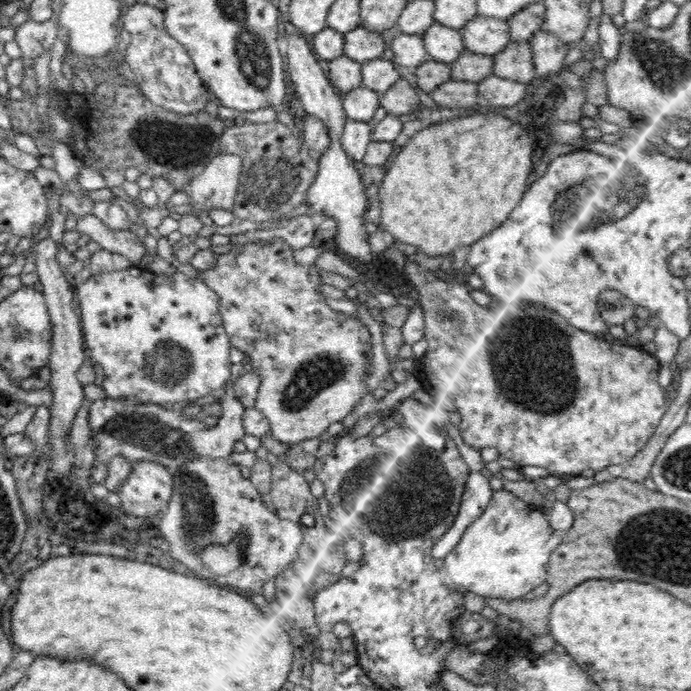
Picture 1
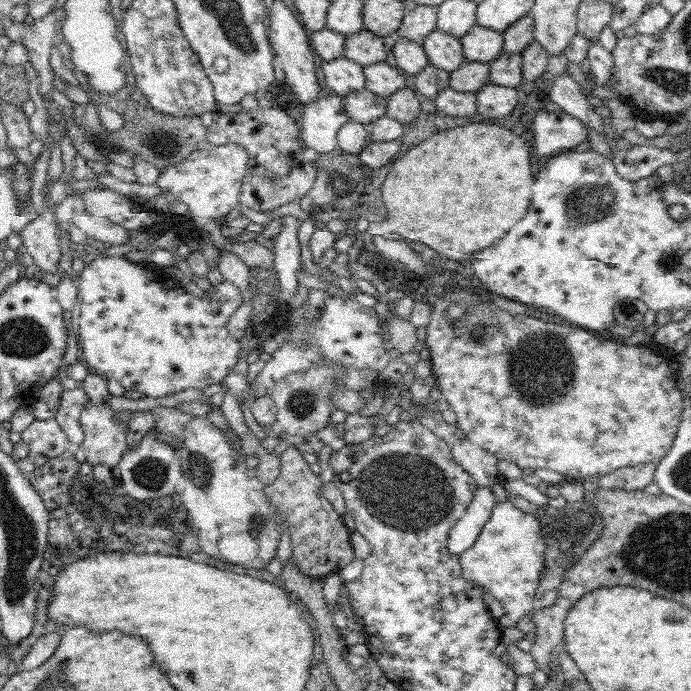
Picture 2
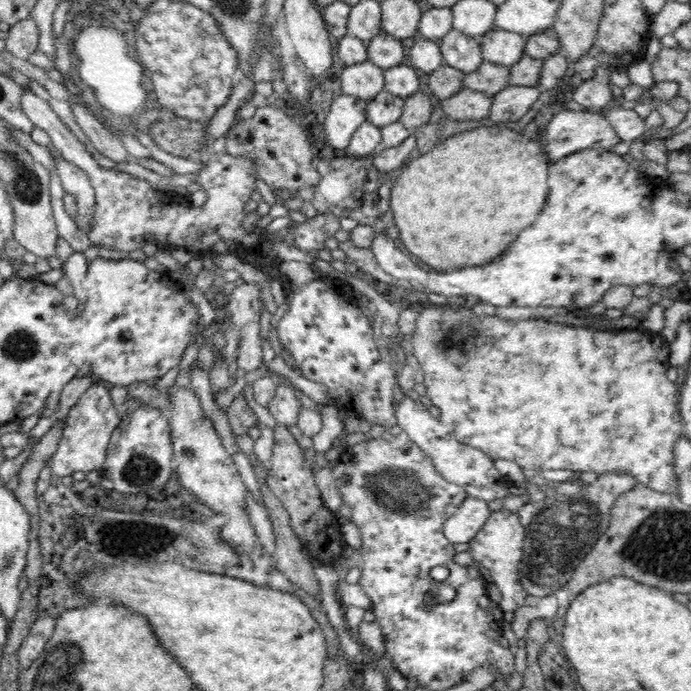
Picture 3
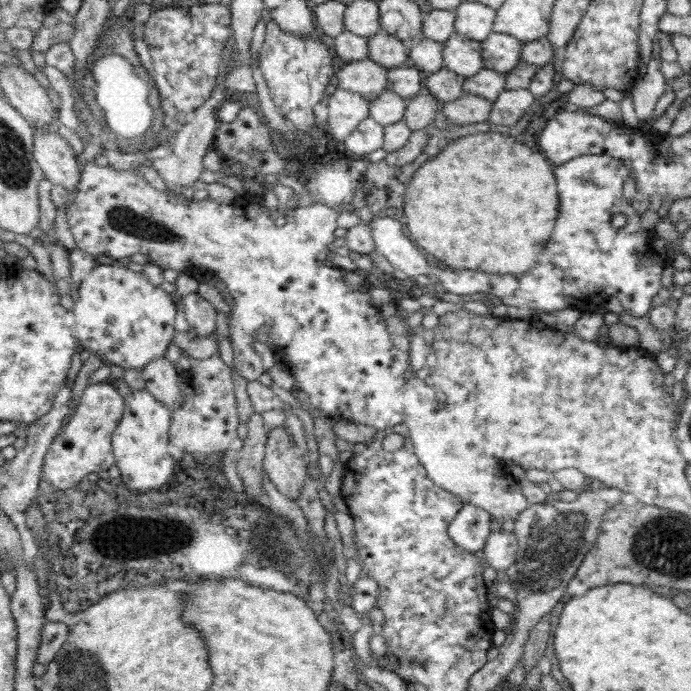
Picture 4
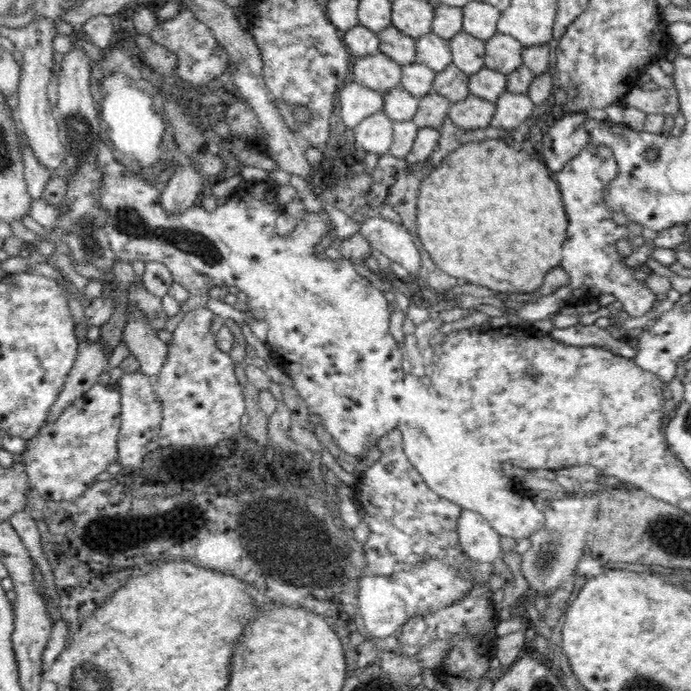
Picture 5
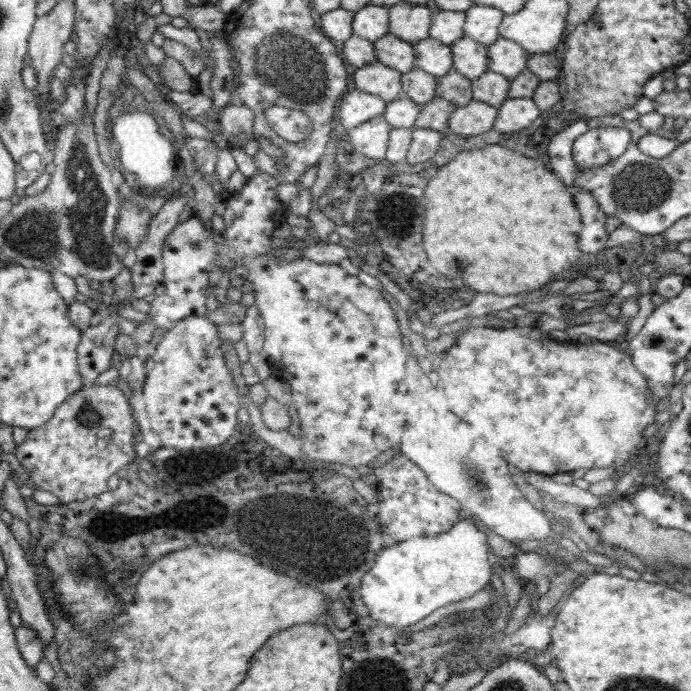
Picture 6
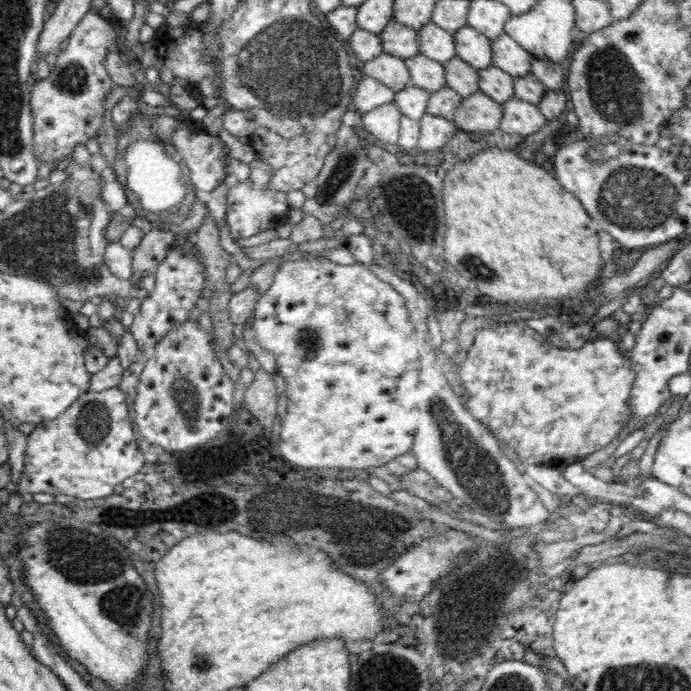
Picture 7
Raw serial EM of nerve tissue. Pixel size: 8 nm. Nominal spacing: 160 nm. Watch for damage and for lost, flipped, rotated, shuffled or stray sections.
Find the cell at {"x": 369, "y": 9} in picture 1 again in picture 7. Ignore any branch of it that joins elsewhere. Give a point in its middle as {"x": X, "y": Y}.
{"x": 414, "y": 8}

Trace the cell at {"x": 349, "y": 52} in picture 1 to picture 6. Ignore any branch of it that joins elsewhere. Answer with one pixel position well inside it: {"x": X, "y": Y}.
{"x": 398, "y": 55}

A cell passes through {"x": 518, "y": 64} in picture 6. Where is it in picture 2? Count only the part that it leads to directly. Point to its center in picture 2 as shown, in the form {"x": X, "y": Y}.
{"x": 479, "y": 44}

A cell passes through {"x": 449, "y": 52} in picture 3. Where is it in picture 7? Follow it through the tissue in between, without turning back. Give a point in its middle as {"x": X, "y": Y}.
{"x": 473, "y": 48}

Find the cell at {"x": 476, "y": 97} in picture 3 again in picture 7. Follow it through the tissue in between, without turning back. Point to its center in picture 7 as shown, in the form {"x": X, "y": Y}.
{"x": 480, "y": 113}

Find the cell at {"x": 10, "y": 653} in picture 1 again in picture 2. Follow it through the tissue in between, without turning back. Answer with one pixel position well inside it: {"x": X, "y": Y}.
{"x": 13, "y": 519}

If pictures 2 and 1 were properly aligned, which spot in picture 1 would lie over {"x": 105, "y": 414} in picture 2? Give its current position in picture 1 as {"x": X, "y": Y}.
{"x": 97, "y": 411}

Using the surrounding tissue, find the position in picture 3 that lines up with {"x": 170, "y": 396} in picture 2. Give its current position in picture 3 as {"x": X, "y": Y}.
{"x": 163, "y": 391}

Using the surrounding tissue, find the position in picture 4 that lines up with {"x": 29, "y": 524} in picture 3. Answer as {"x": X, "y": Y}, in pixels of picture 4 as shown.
{"x": 35, "y": 526}

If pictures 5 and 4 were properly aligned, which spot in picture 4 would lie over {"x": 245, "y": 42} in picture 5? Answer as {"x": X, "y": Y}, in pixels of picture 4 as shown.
{"x": 239, "y": 53}

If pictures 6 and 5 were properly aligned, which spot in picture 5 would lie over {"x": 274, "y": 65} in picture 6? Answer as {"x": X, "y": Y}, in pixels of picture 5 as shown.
{"x": 282, "y": 54}

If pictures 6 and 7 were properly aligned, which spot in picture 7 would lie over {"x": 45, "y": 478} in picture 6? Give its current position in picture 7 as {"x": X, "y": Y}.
{"x": 54, "y": 478}

